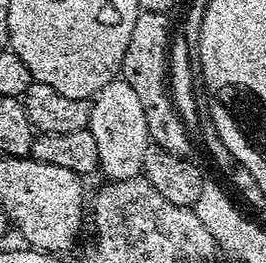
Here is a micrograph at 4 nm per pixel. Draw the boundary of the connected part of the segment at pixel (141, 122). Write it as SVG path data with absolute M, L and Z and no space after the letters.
M118 78L103 86L92 106L88 130L95 138L95 146L99 146L100 171L105 171L109 180L126 180L142 175L143 154L149 149L151 141L139 94L135 94L125 80Z

